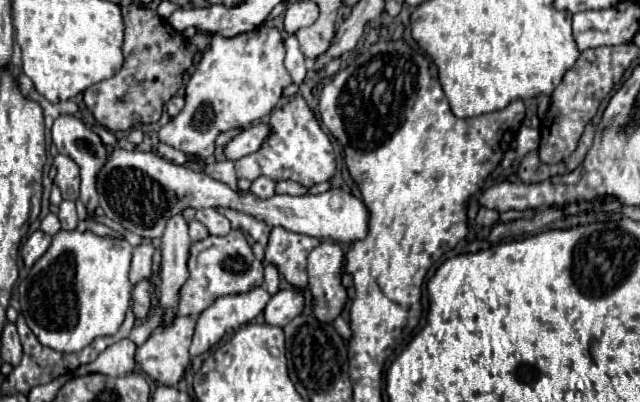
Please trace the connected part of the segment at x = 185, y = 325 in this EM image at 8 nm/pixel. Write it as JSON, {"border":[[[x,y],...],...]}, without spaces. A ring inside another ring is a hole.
{"border":[[[175,317],[171,321],[171,325],[159,325],[151,333],[151,337],[143,345],[137,347],[137,351],[135,351],[137,367],[141,371],[145,371],[159,385],[177,385],[179,379],[185,373],[185,367],[191,361],[189,345],[191,345],[191,339],[193,339],[195,323],[197,323],[197,319],[193,319],[193,317]]]}

